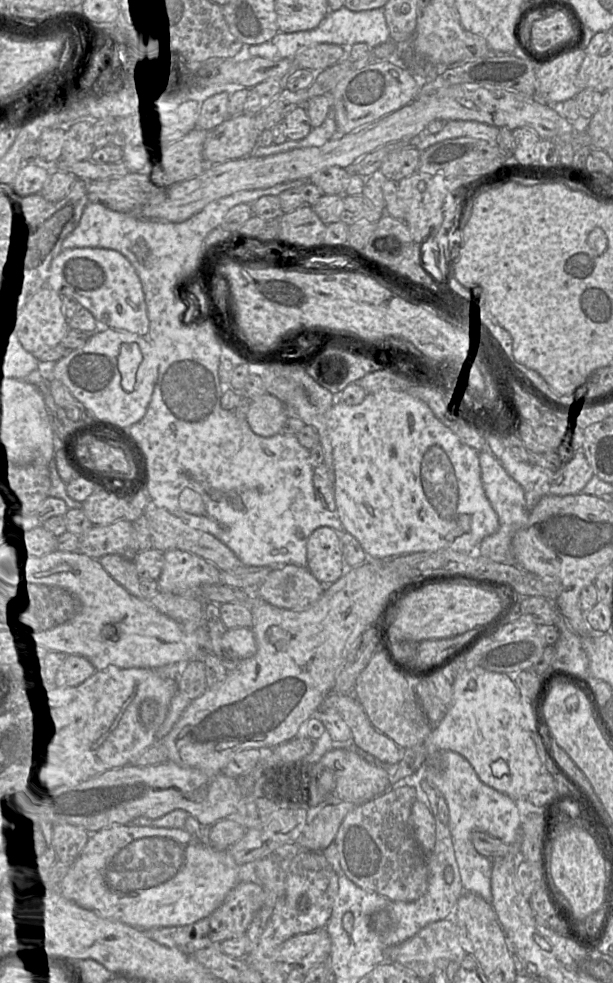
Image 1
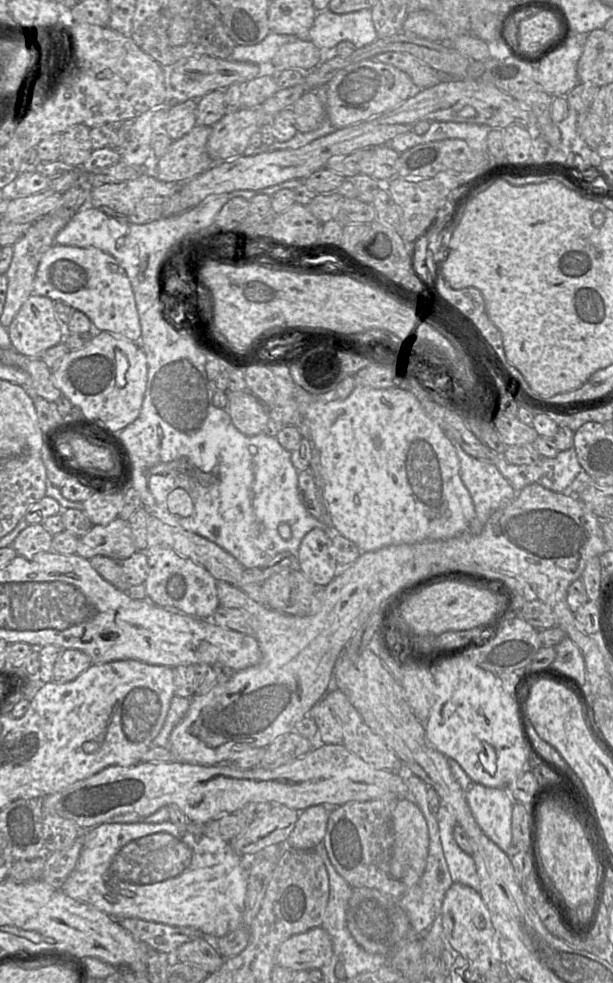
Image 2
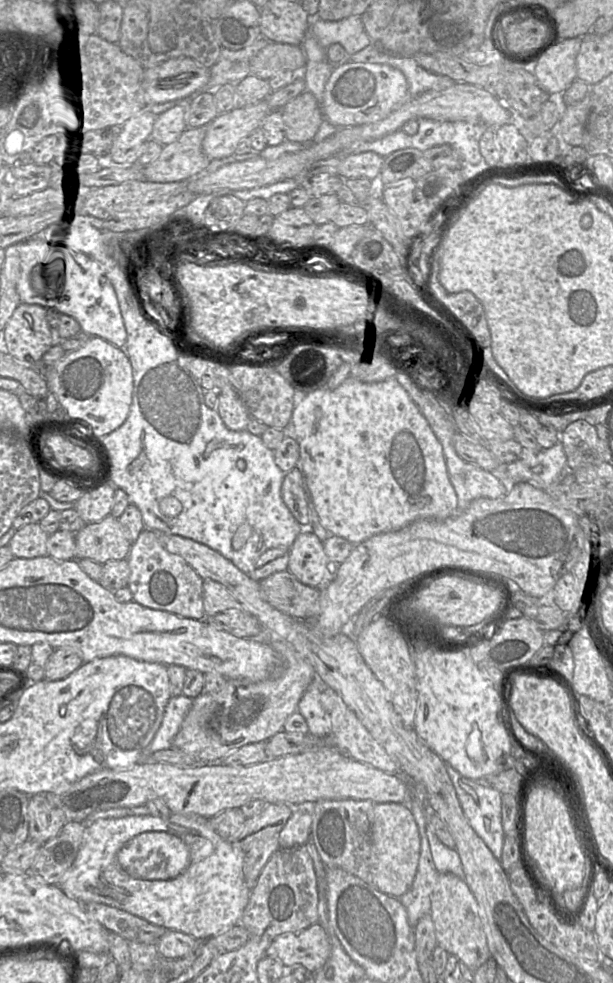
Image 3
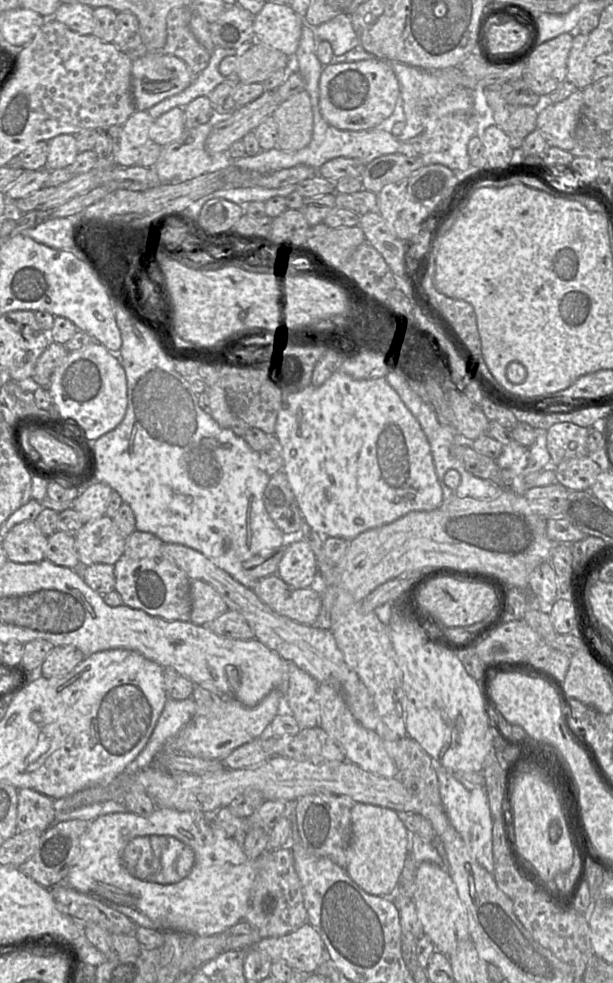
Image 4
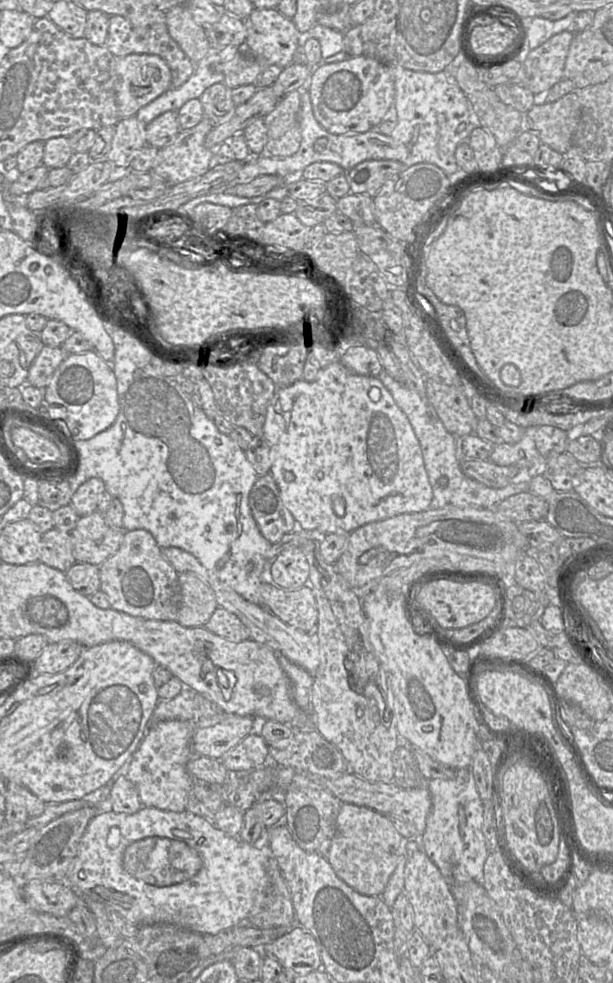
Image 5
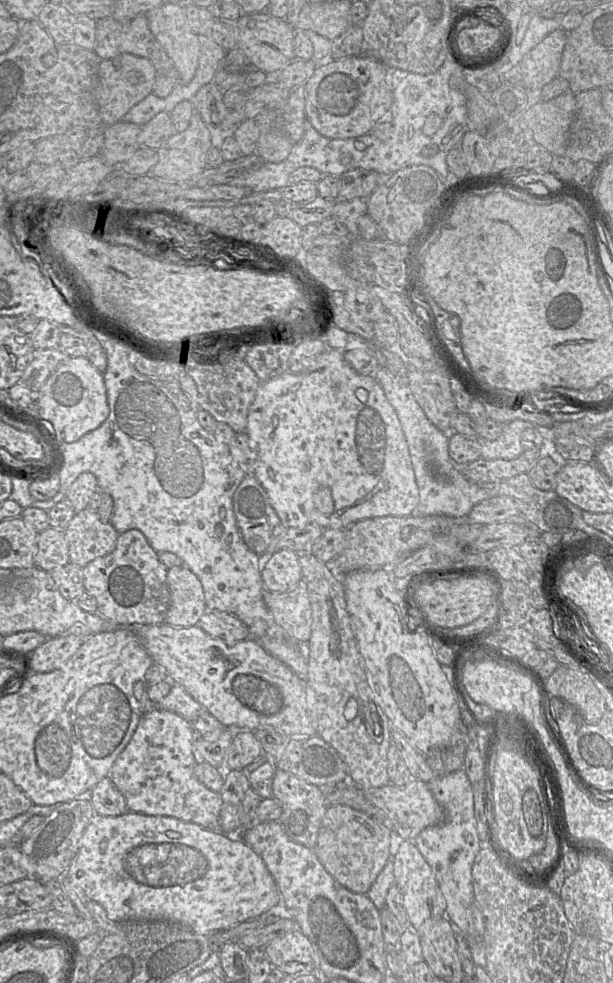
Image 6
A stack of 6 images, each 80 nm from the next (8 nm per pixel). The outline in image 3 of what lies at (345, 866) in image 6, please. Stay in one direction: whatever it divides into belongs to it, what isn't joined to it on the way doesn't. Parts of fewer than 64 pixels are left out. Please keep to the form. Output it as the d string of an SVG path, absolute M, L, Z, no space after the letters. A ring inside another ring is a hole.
M396 802L376 803L371 826L370 885L400 898L414 882L418 870L420 846L419 828L407 805Z

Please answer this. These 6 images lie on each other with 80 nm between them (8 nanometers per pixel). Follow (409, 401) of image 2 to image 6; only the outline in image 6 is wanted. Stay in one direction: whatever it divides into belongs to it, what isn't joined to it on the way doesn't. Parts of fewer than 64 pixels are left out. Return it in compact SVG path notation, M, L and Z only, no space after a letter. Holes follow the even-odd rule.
M328 349L304 373L285 373L276 378L261 381L248 410L246 434L256 443L257 465L253 474L267 492L271 506L287 529L303 528L310 524L319 525L324 530L347 529L358 521L368 518L409 516L416 512L420 499L419 488L399 418L374 377L354 371L339 350Z

